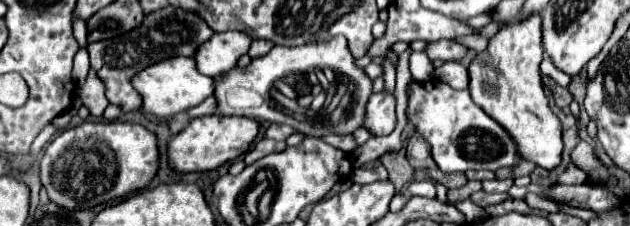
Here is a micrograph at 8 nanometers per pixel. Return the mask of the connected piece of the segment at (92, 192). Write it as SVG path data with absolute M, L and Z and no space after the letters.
M84 122L56 136L40 160L40 180L48 196L68 210L86 210L146 188L158 172L156 134L128 122Z

